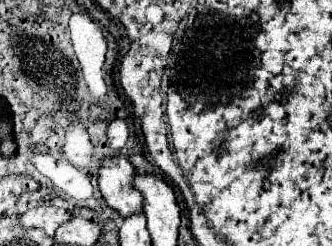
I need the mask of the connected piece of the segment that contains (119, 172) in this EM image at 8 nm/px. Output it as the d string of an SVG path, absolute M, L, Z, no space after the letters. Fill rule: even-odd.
M111 156L101 162L99 190L105 202L123 218L143 212L143 196L133 186L135 166L125 156Z

